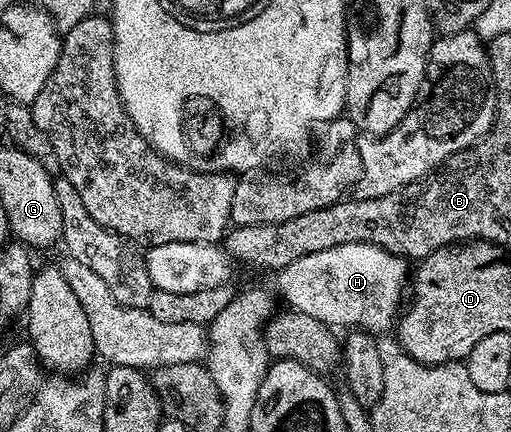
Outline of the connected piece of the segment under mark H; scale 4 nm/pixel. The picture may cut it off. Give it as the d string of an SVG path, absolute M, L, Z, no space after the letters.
M368 242L337 244L337 248L325 248L325 252L313 252L309 256L301 256L301 260L293 260L293 264L277 271L274 278L277 294L279 289L278 297L283 297L290 309L305 312L305 316L313 316L313 320L321 320L332 328L347 326L379 336L382 330L390 331L396 325L409 286L409 262L398 254L391 254L385 248Z

